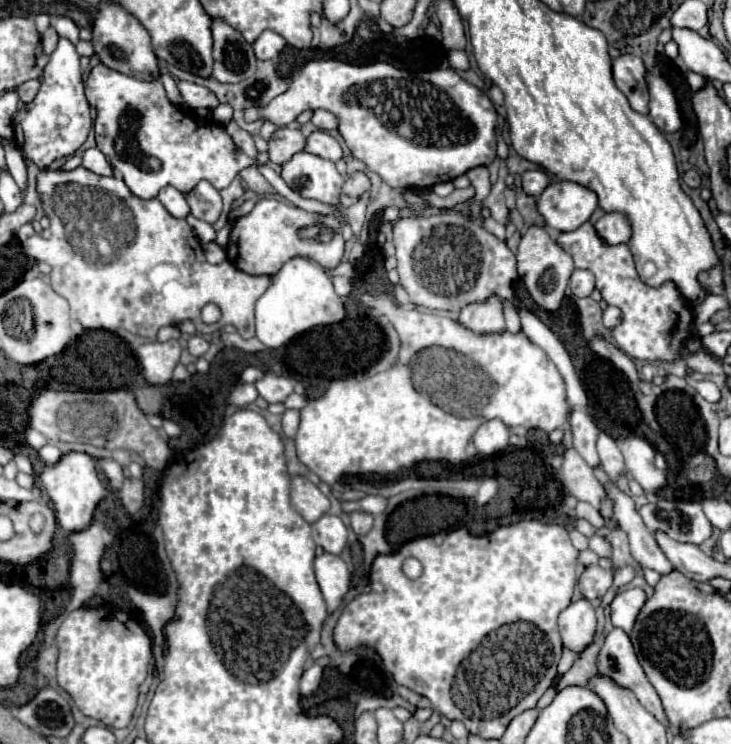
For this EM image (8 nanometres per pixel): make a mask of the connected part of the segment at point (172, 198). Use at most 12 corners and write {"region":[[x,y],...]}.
{"region":[[174,186],[160,190],[158,200],[174,218],[186,218],[190,206]]}

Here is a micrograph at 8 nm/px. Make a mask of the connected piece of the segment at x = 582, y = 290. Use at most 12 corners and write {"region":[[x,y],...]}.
{"region":[[574,270],[570,290],[576,298],[586,298],[594,290],[594,274]]}

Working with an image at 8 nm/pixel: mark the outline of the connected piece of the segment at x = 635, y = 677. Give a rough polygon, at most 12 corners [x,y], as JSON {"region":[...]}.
{"region":[[614,628],[598,652],[598,674],[634,692],[670,726],[632,642]]}

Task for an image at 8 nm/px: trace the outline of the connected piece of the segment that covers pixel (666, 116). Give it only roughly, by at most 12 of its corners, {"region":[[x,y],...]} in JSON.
{"region":[[648,74],[650,118],[664,134],[678,132],[682,118],[672,88]]}

